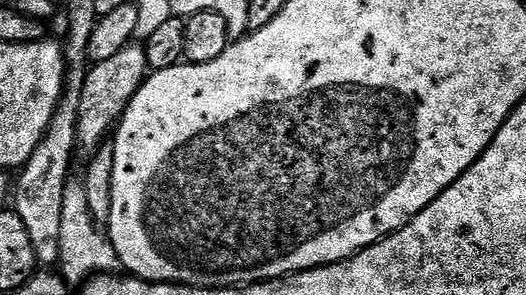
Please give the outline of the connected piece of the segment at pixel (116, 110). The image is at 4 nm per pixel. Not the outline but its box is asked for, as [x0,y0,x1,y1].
[77,42,150,154]

